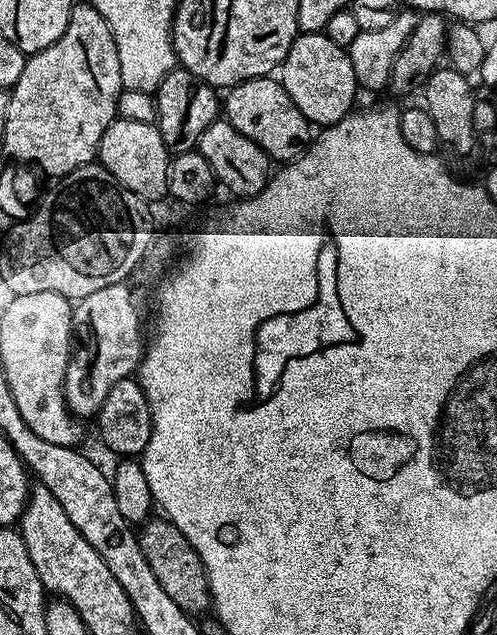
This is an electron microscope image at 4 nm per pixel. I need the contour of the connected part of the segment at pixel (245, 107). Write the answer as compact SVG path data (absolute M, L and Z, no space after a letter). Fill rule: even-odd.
M259 76L255 80L246 80L230 89L225 96L225 118L234 128L241 130L241 134L245 134L245 138L257 142L257 146L261 146L261 150L265 150L275 162L296 160L298 156L302 156L307 151L307 145L313 139L312 125L303 117L301 110L297 110L297 106L289 98L282 83L271 76Z

